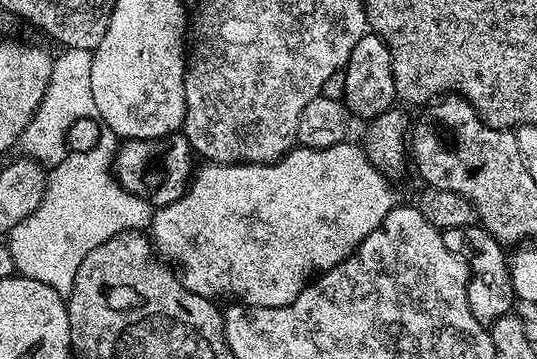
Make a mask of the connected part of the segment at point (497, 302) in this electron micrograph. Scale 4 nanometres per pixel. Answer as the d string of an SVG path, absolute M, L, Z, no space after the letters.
M479 224L450 228L443 231L443 235L446 248L463 258L468 266L468 307L472 315L480 322L491 324L498 321L502 315L513 313L514 295L505 247Z

